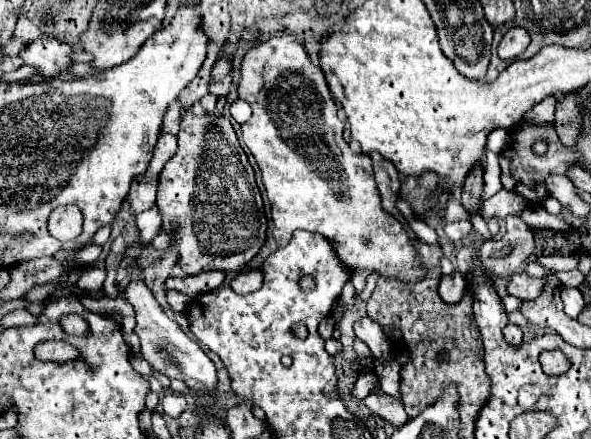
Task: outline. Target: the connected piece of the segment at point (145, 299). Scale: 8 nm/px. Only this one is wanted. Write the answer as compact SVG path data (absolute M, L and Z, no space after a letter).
M130 267L128 273L132 275L130 285L124 289L128 301L136 309L136 327L134 333L140 337L142 343L142 357L160 373L164 373L170 379L184 379L186 385L192 391L212 391L218 383L216 379L216 367L212 359L200 349L196 341L192 341L176 321L164 315L162 307L156 303L152 291L142 283L142 271L140 267Z

